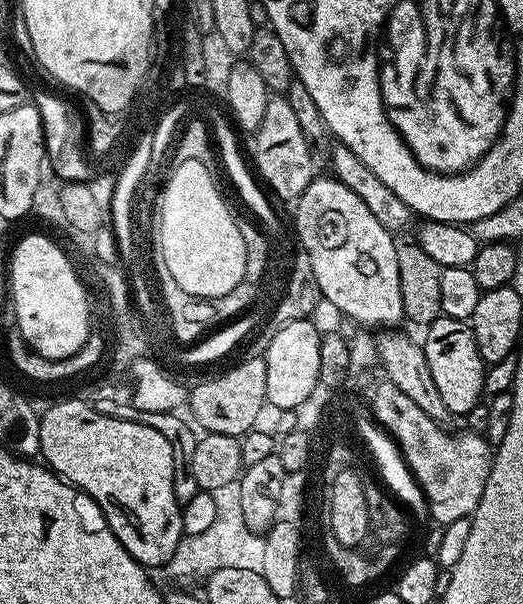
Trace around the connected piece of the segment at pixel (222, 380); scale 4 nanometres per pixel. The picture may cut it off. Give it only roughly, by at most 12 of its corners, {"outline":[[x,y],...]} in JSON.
{"outline":[[257,355],[191,388],[198,429],[240,438],[266,407]]}

